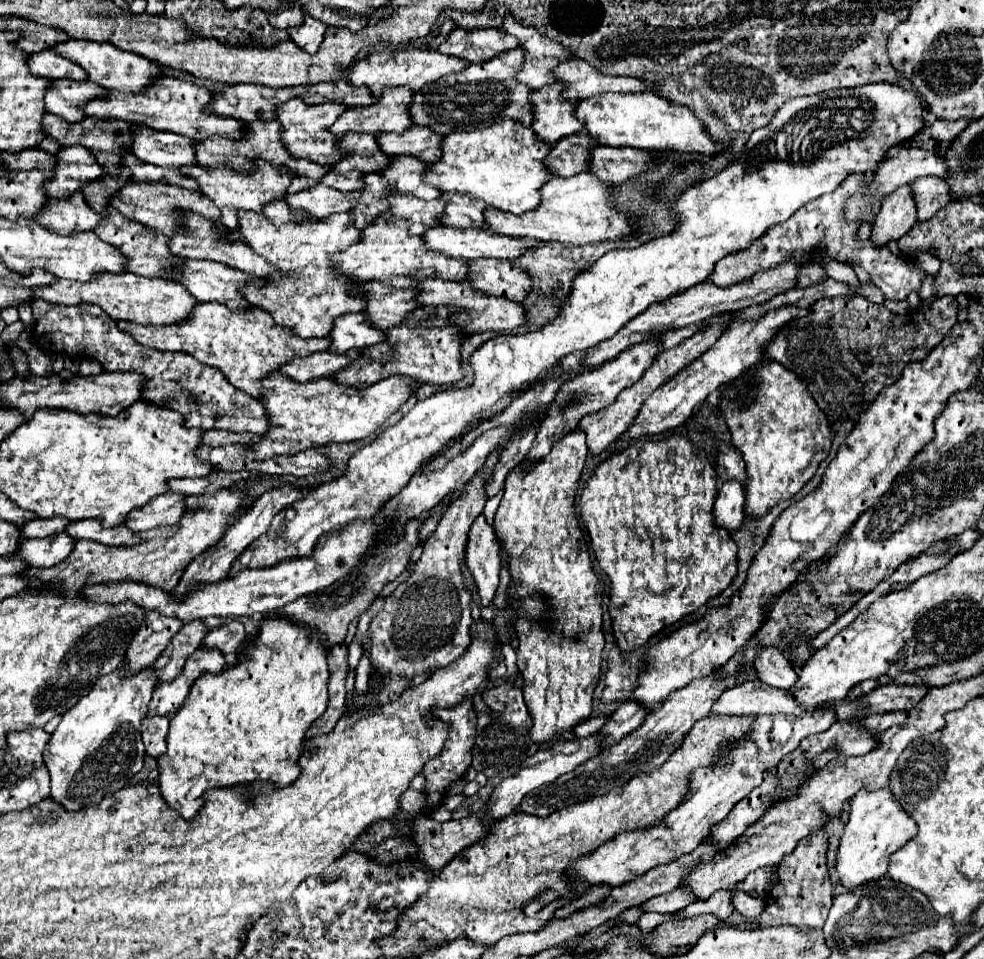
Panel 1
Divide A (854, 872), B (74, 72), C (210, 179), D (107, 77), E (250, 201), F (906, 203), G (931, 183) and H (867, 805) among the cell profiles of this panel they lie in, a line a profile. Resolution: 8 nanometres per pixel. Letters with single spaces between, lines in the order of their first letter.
A H
B
C E
D
F
G

